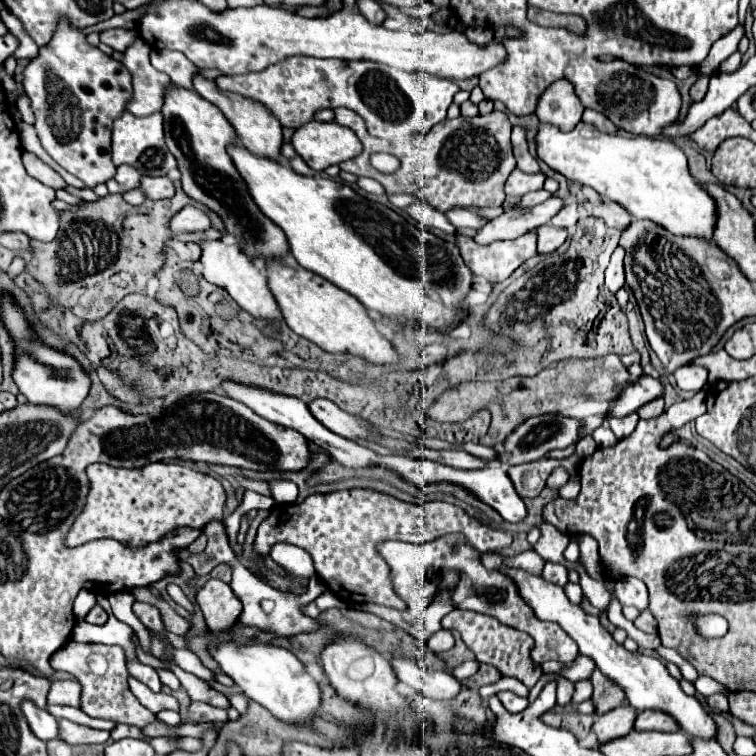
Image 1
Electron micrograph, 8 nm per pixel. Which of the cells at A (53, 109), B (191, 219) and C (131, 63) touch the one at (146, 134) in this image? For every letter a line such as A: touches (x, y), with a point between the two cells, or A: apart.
A: touches (111, 138)
B: apart
C: touches (143, 115)

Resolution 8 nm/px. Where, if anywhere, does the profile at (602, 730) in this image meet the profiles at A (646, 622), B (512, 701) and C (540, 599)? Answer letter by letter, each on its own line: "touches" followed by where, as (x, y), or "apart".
A: apart
B: apart
C: touches (632, 706)

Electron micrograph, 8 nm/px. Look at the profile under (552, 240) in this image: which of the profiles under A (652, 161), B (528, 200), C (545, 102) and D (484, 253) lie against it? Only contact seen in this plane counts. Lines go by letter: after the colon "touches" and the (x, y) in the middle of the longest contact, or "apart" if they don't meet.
A: apart
B: apart
C: apart
D: touches (536, 241)

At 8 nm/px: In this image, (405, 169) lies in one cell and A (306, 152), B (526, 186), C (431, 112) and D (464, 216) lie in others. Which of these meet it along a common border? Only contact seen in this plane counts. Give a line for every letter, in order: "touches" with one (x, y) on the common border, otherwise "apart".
A: touches (347, 128)
B: touches (506, 181)
C: touches (403, 133)
D: touches (461, 208)

